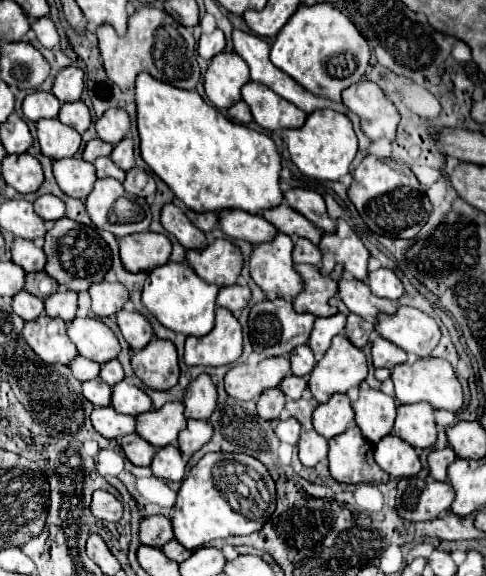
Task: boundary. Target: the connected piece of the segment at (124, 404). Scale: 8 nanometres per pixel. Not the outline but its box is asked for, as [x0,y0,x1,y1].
[112,382,152,416]

